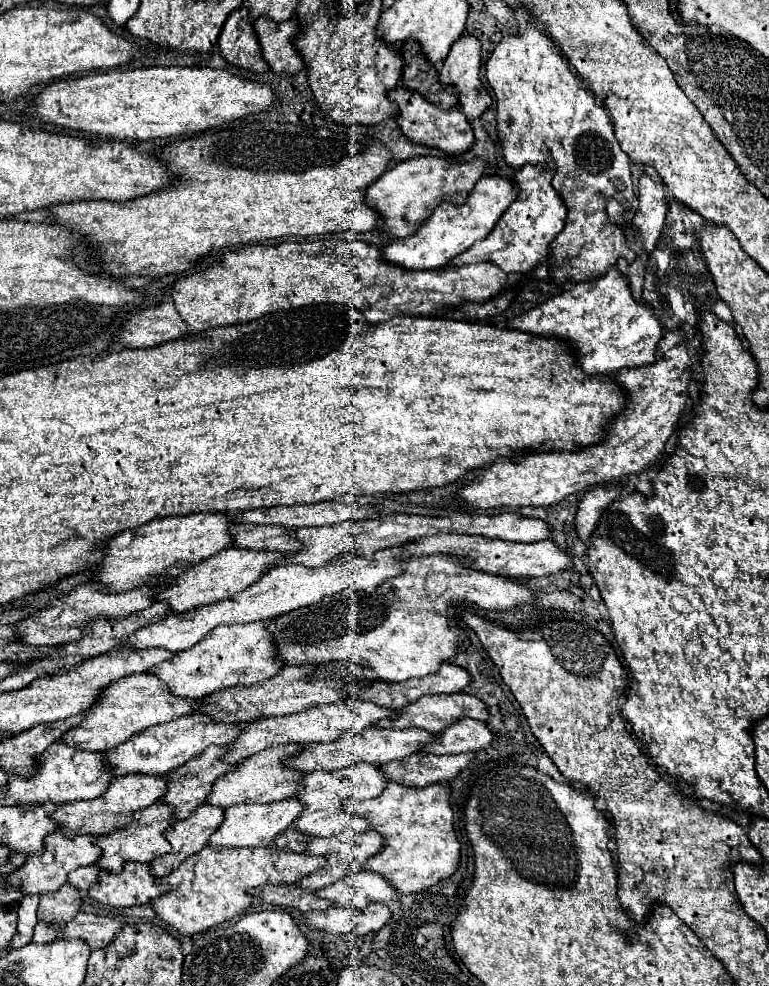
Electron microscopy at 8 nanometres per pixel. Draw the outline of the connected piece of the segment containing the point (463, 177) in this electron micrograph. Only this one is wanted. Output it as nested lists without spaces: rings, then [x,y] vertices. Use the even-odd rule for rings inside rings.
[[[424,155],[424,157],[414,157],[396,163],[392,169],[388,169],[378,181],[374,181],[368,187],[366,193],[366,203],[374,209],[380,211],[384,217],[384,233],[388,237],[408,237],[418,231],[418,227],[428,219],[430,211],[440,205],[442,201],[452,201],[452,203],[462,203],[466,201],[478,183],[480,177],[484,177],[488,169],[488,161],[482,157],[474,157],[472,161],[458,163],[446,159],[446,157],[436,157],[436,155]]]

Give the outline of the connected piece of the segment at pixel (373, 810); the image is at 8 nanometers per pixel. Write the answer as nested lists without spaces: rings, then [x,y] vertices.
[[[390,781],[386,789],[368,801],[344,801],[346,813],[364,815],[374,831],[386,837],[380,855],[364,863],[366,871],[382,873],[392,881],[400,893],[414,893],[436,885],[440,879],[450,877],[460,863],[460,843],[452,823],[452,789],[448,783],[432,783],[426,787],[406,787]]]

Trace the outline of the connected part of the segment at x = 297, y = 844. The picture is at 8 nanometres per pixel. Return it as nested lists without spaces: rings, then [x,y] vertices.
[[[286,829],[286,833],[280,833],[280,837],[276,837],[276,847],[280,849],[290,849],[296,853],[304,853],[308,843],[312,837],[308,837],[306,833],[298,833],[298,829]]]

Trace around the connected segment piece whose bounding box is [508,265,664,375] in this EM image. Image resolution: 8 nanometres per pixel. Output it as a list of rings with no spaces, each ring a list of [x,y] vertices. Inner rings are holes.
[[[612,265],[602,277],[584,283],[566,283],[564,291],[526,313],[508,321],[510,327],[534,333],[534,335],[556,335],[574,345],[580,367],[588,375],[612,375],[622,367],[648,365],[656,361],[656,347],[662,339],[662,323],[656,311],[632,297],[628,279]]]

